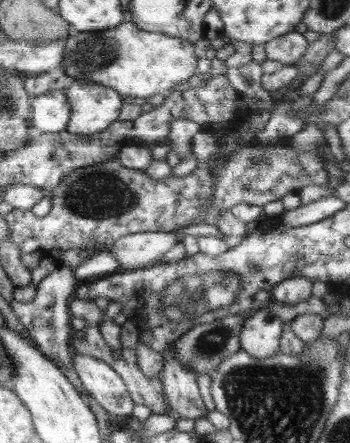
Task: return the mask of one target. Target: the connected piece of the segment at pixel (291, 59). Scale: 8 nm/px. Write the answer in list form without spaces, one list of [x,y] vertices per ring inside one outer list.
[[[292,31],[284,36],[265,43],[265,54],[268,60],[280,61],[292,65],[306,54],[309,42],[302,33]]]

